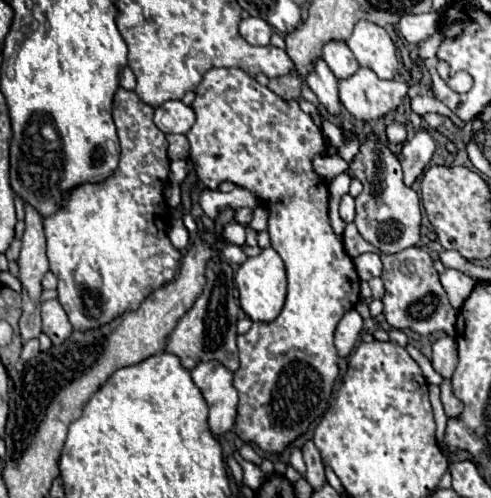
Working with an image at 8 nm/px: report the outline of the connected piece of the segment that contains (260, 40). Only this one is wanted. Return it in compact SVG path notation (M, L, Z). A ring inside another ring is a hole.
M250 16L250 18L244 18L240 22L240 34L252 46L268 46L272 26L268 22L264 22L262 18L252 18Z

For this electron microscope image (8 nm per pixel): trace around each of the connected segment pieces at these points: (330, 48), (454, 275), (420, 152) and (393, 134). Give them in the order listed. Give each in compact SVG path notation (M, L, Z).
M330 40L322 50L322 58L326 60L336 78L352 76L360 68L360 64L356 62L354 54L350 52L344 40Z
M448 268L444 274L440 274L440 282L448 294L450 304L460 310L460 306L464 304L464 300L470 296L470 292L474 290L474 280L470 276L466 276L460 270Z
M418 130L414 138L402 144L398 160L404 172L404 184L412 186L414 180L426 170L432 154L436 150L436 140L428 130Z
M390 122L386 128L386 136L388 136L388 142L392 142L392 144L404 142L406 140L406 124Z

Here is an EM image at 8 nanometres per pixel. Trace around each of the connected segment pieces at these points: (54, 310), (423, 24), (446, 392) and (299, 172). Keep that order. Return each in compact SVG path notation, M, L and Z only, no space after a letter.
M56 298L42 304L42 332L48 334L54 344L60 344L72 332L72 324Z
M404 14L399 21L401 34L408 42L414 42L414 44L420 44L432 34L434 30L432 24L434 24L432 16L426 16L426 14Z
M444 380L440 390L442 390L440 398L442 398L442 404L444 404L446 416L448 418L460 418L460 414L462 414L462 402L450 392L450 380Z
M212 68L210 72L206 72L206 76L202 78L202 82L196 88L196 98L192 102L192 110L196 114L196 122L190 128L190 132L186 134L186 138L190 142L190 160L192 160L194 168L196 168L198 178L210 190L218 190L218 186L222 182L232 182L232 184L236 184L240 188L250 190L254 196L260 198L260 206L268 208L268 212L270 212L268 214L268 234L270 234L270 240L272 240L272 248L280 254L280 258L282 258L282 262L286 266L286 272L288 272L288 296L286 296L286 304L284 304L280 316L274 322L270 322L270 324L258 324L258 322L254 322L248 334L238 336L240 368L234 372L234 386L236 386L236 390L240 394L238 418L236 418L236 434L244 442L258 444L264 452L282 452L288 444L292 444L298 436L302 436L312 422L316 422L318 418L322 418L322 414L328 408L328 402L330 402L330 396L332 396L332 386L334 386L334 380L338 376L338 354L336 354L336 348L334 348L334 330L336 330L336 324L340 322L340 318L348 310L354 308L354 304L358 302L358 294L360 294L360 278L356 274L354 262L346 254L340 236L336 236L336 232L330 226L330 216L328 216L330 192L328 192L328 186L326 186L326 178L320 176L320 174L316 174L316 170L312 168L312 162L314 162L316 156L326 156L328 154L328 140L326 140L324 132L316 126L316 122L312 120L312 116L306 114L306 112L302 112L302 108L298 106L296 100L288 102L288 100L280 98L268 86L258 84L242 68Z

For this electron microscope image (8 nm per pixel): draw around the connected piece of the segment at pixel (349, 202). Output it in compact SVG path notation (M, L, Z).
M344 194L340 200L340 216L344 222L354 220L354 198L350 194Z

